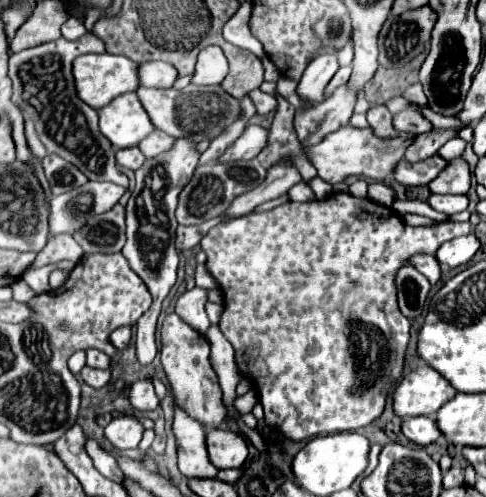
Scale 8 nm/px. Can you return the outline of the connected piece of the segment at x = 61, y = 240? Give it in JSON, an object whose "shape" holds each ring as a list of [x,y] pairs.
{"shape":[[[69,234],[49,236],[47,246],[37,254],[31,268],[39,268],[39,266],[45,266],[45,264],[55,264],[55,262],[61,262],[61,260],[79,262],[81,256],[83,256],[83,250],[73,240],[73,236],[69,236]]]}

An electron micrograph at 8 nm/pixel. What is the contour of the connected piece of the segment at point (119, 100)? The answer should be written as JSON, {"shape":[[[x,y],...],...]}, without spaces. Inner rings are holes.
{"shape":[[[135,92],[117,96],[97,112],[101,134],[117,150],[137,146],[149,132],[153,132],[153,124]]]}

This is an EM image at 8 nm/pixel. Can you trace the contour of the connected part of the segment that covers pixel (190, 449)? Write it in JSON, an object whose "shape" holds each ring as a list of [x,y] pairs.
{"shape":[[[175,408],[173,432],[179,448],[179,470],[187,478],[215,478],[217,468],[211,464],[207,456],[207,448],[203,444],[205,430],[203,426],[189,418],[183,410]]]}

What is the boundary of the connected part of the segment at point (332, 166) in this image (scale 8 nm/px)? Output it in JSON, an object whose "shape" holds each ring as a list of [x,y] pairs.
{"shape":[[[343,126],[327,134],[319,144],[305,148],[305,156],[317,168],[319,178],[323,178],[329,184],[343,182],[349,176],[363,176],[383,182],[385,178],[389,178],[395,164],[403,158],[403,152],[411,142],[413,142],[413,134],[401,134],[395,140],[379,140],[373,136],[371,128],[361,130],[355,126]]]}

